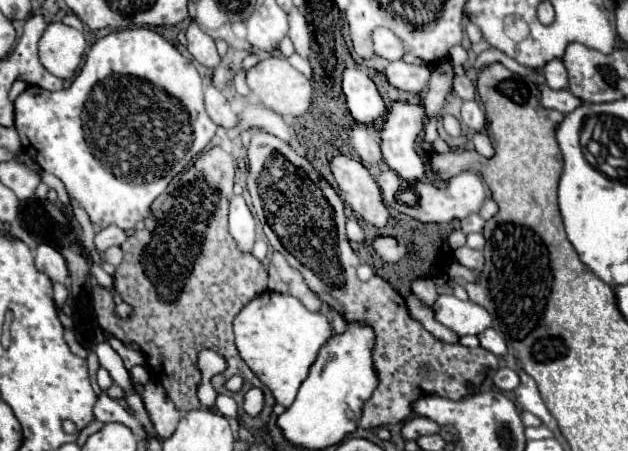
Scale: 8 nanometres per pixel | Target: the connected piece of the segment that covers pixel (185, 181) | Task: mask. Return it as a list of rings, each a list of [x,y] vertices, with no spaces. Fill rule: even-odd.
[[[214,146],[206,152],[202,152],[196,158],[196,162],[180,176],[176,190],[166,198],[166,202],[154,214],[154,218],[146,218],[146,228],[142,232],[134,232],[134,238],[132,236],[126,238],[126,242],[122,244],[124,260],[116,268],[112,288],[108,290],[108,288],[96,286],[92,290],[92,302],[94,302],[94,314],[98,318],[98,324],[106,332],[114,334],[122,342],[128,342],[128,344],[134,342],[134,344],[140,346],[140,350],[144,352],[146,364],[148,364],[150,378],[164,386],[168,398],[174,400],[174,406],[180,412],[200,408],[200,400],[196,396],[196,390],[202,382],[200,370],[196,366],[198,352],[204,350],[204,348],[210,348],[210,350],[216,350],[218,354],[222,354],[228,362],[228,368],[222,374],[212,378],[214,390],[218,394],[232,396],[238,402],[238,406],[242,406],[244,392],[228,392],[224,388],[224,382],[232,374],[240,374],[246,380],[246,390],[252,388],[252,386],[262,388],[264,394],[266,394],[268,410],[264,410],[258,418],[250,418],[242,408],[238,408],[238,416],[240,416],[240,422],[244,422],[246,428],[266,432],[266,424],[268,424],[268,418],[272,414],[272,406],[276,404],[276,400],[274,400],[272,392],[254,376],[254,372],[240,358],[236,344],[234,344],[234,332],[232,332],[232,322],[234,322],[236,314],[252,298],[256,298],[256,296],[260,296],[262,292],[268,290],[268,274],[266,274],[264,266],[252,254],[242,254],[238,250],[234,238],[228,232],[228,202],[232,198],[236,168],[238,168],[238,164],[236,164],[234,156],[224,152],[220,146]],[[114,294],[120,294],[120,298],[126,300],[134,308],[134,318],[130,318],[128,322],[120,320],[114,314],[114,302],[112,302]]]

